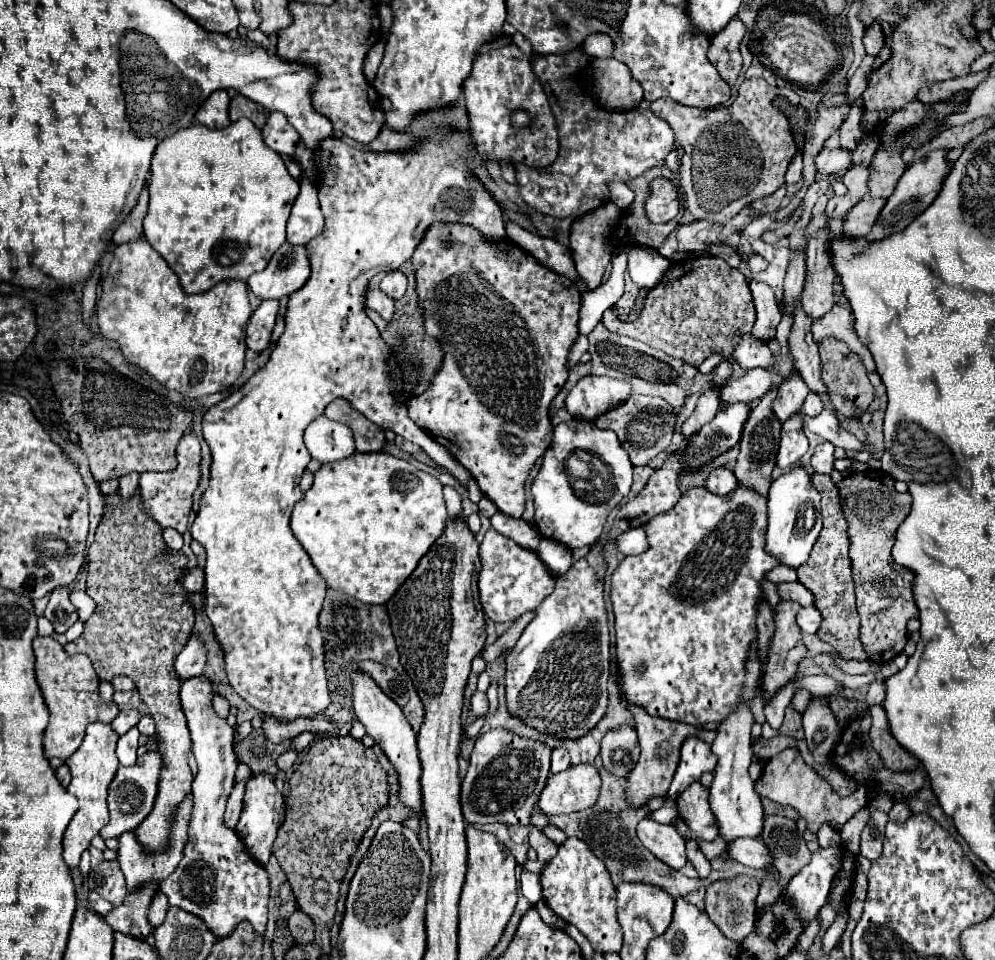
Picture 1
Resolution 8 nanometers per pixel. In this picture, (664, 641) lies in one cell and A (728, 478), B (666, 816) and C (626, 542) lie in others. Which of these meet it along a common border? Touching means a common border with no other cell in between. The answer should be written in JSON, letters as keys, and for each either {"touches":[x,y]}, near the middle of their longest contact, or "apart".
{"A":{"touches":[718,493]},"B":"apart","C":{"touches":[646,540]}}

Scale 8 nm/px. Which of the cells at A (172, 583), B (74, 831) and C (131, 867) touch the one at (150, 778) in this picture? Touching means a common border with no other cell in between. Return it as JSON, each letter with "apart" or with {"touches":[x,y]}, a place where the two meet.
{"A":{"touches":[157,789]},"B":{"touches":[106,801]},"C":{"touches":[126,831]}}

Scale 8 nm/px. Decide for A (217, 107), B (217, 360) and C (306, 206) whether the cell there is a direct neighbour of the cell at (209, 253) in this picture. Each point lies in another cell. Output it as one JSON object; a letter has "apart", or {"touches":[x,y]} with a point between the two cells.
{"A":{"touches":[210,127]},"B":{"touches":[177,275]},"C":{"touches":[291,210]}}

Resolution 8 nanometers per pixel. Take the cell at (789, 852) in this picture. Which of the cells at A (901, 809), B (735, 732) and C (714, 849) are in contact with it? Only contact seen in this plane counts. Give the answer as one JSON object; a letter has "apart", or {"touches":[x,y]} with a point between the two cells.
{"A":"apart","B":{"touches":[762,825]},"C":"apart"}

